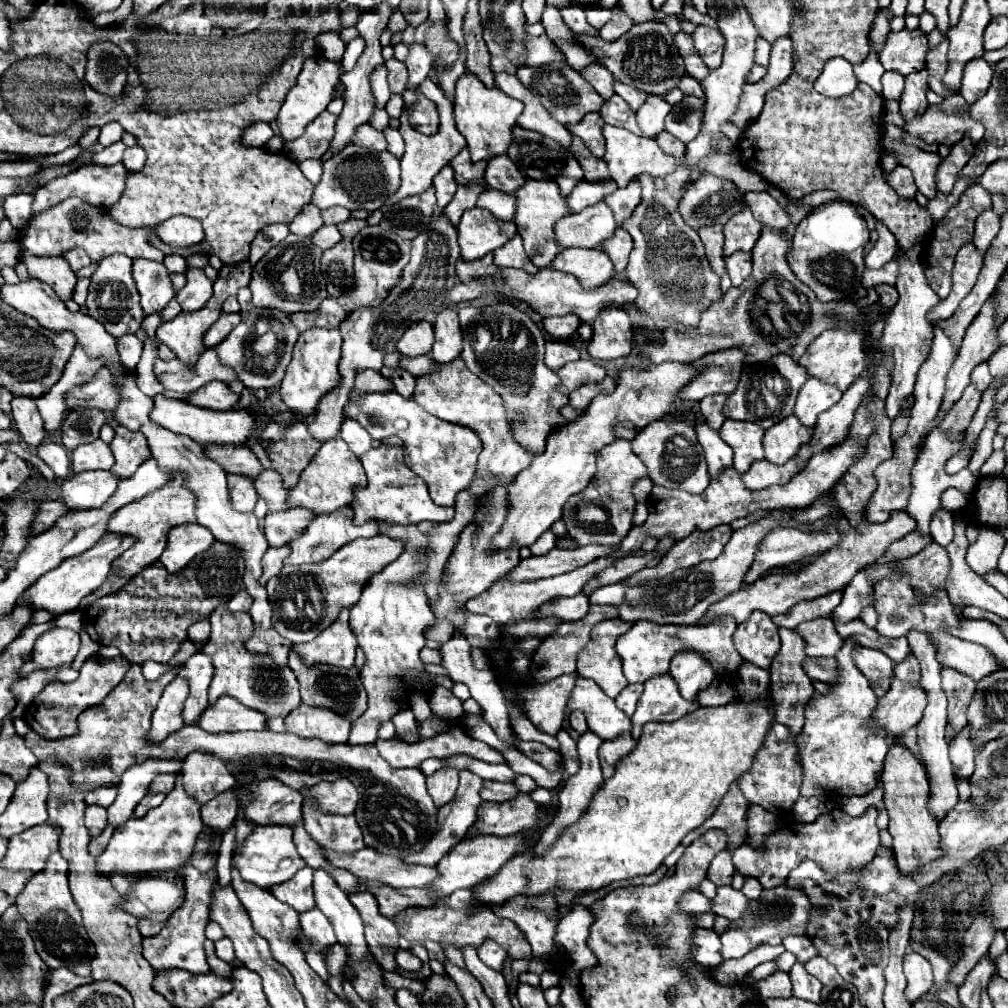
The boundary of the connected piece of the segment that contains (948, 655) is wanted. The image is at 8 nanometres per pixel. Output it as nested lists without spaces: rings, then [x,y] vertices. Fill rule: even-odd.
[[[930,636],[932,640],[936,640],[936,646],[940,646],[940,664],[958,668],[958,672],[966,672],[976,682],[996,670],[1002,670],[1002,664],[996,660],[996,656],[980,644],[954,636]]]

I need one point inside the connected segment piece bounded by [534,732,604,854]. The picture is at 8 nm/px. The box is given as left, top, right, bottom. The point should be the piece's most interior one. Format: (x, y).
(577, 793)

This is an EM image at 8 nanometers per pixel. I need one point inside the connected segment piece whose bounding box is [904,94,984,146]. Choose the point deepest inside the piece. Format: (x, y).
(944, 123)

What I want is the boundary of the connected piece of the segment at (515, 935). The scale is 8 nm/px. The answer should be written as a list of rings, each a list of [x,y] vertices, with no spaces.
[[[456,890],[454,894],[446,896],[444,900],[440,900],[440,904],[436,908],[406,908],[404,912],[400,912],[396,916],[398,924],[408,924],[404,936],[410,942],[418,942],[422,944],[424,940],[434,940],[438,944],[452,944],[452,946],[460,946],[460,944],[472,944],[478,948],[480,940],[492,938],[496,940],[512,958],[530,958],[532,950],[530,944],[526,942],[524,934],[510,922],[504,918],[498,918],[490,908],[486,908],[484,904],[476,904],[472,900],[472,890]]]

